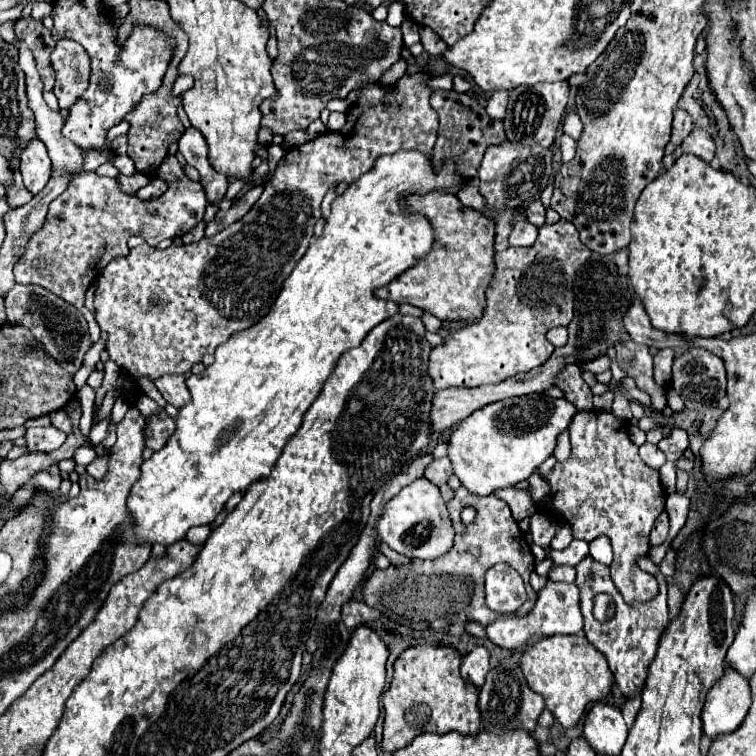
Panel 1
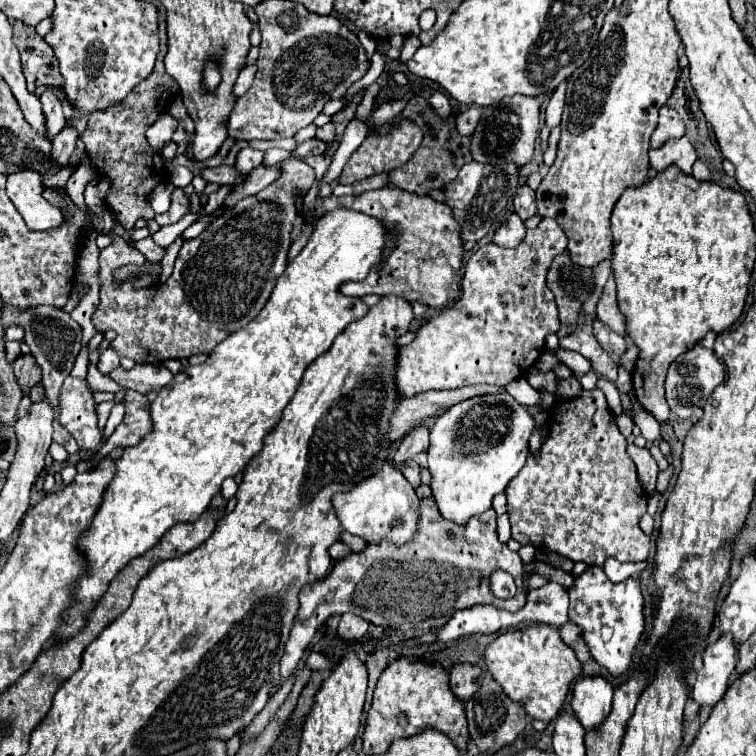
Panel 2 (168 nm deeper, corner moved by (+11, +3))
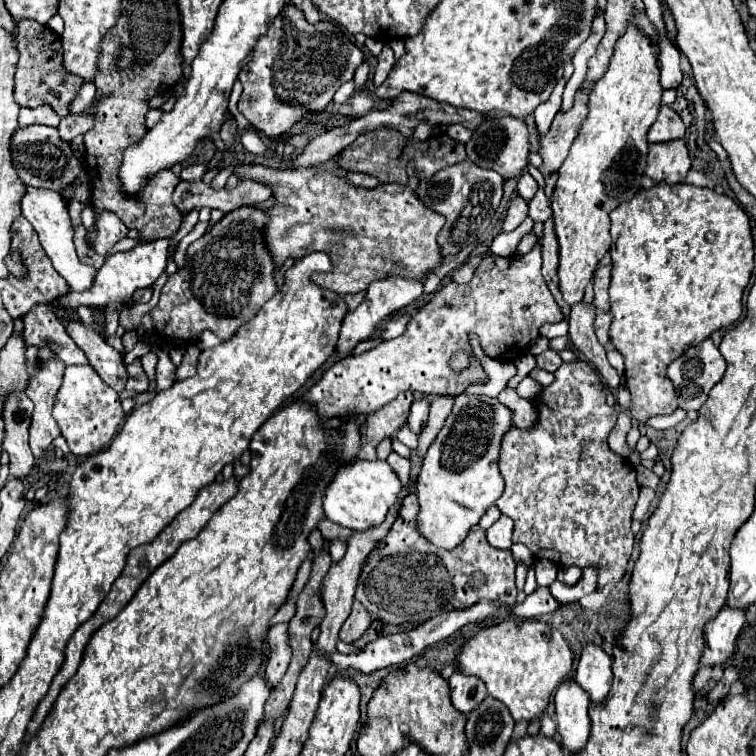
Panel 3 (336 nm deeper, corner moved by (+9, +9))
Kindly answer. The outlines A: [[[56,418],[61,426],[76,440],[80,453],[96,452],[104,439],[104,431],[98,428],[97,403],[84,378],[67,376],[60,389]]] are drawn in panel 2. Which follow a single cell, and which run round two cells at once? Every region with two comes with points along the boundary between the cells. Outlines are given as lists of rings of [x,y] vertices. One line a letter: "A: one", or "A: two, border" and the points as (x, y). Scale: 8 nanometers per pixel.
A: one

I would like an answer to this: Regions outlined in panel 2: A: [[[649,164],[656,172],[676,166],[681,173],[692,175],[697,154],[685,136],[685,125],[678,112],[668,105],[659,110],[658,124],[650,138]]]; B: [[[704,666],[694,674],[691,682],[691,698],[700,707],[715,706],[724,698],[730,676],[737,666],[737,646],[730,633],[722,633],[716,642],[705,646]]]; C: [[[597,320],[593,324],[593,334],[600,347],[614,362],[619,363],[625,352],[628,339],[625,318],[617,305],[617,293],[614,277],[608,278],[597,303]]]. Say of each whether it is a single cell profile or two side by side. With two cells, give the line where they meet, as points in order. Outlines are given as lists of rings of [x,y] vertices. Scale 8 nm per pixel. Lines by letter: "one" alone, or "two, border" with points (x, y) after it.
A: two, border (684, 136), (668, 139), (658, 147), (651, 149)
B: one
C: two, border (597, 319), (612, 329), (626, 337)

